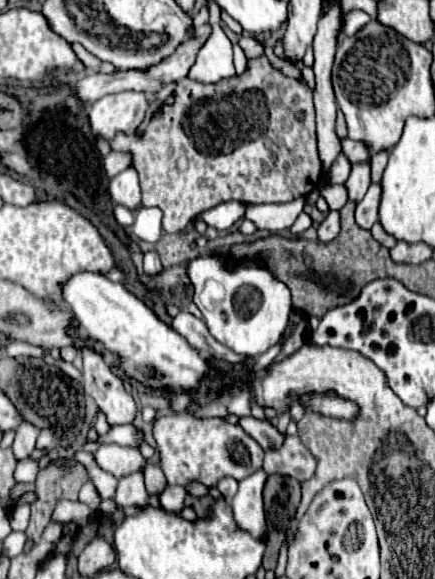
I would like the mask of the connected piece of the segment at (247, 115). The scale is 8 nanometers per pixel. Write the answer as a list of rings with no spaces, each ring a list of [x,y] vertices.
[[[258,57],[258,59],[250,59],[248,61],[248,71],[244,75],[234,75],[230,79],[222,79],[218,83],[212,83],[212,85],[204,85],[204,83],[198,83],[198,81],[192,81],[192,79],[180,79],[178,85],[176,85],[176,101],[174,105],[168,105],[164,107],[164,111],[156,117],[150,119],[148,127],[146,127],[146,133],[142,137],[136,137],[134,133],[132,135],[124,135],[124,133],[118,133],[114,139],[112,139],[112,149],[114,151],[130,151],[134,155],[134,167],[140,175],[140,187],[142,187],[142,205],[144,207],[158,207],[162,211],[162,229],[166,233],[178,233],[182,231],[190,219],[202,215],[204,211],[224,203],[224,201],[240,201],[244,205],[250,205],[250,203],[288,203],[288,201],[294,201],[298,197],[306,197],[314,187],[318,187],[320,183],[320,155],[318,155],[318,145],[316,145],[316,121],[314,121],[314,103],[312,103],[312,91],[308,89],[306,83],[302,81],[296,81],[296,79],[290,79],[282,73],[278,73],[270,63],[268,63],[268,57]]]

